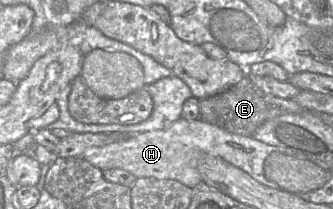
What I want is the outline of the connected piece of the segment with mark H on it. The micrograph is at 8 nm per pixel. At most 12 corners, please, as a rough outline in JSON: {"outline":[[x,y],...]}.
{"outline":[[183,117],[83,158],[101,170],[172,179],[197,189],[199,153],[258,182],[288,152]]}

